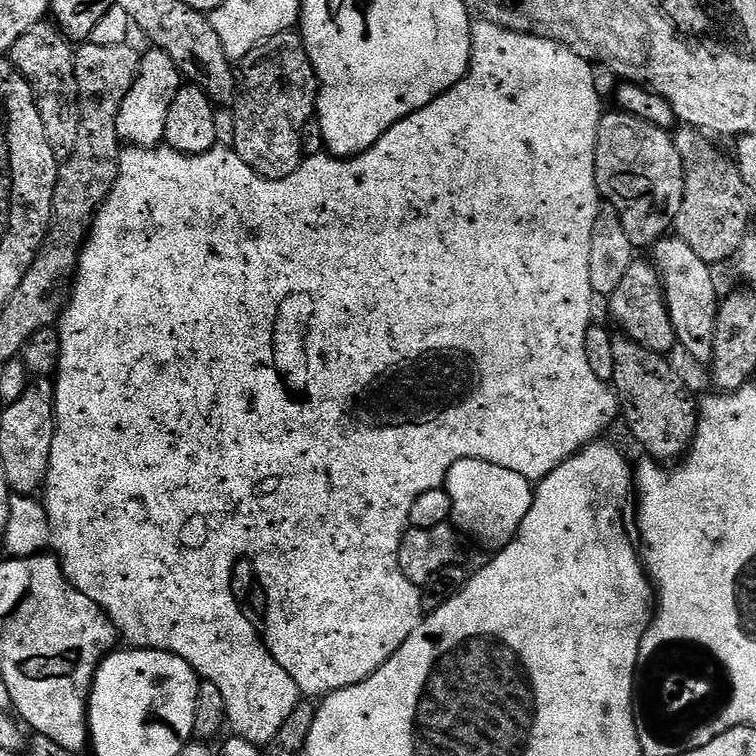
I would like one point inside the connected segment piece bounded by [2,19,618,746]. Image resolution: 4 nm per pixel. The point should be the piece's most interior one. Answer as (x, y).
(212, 405)

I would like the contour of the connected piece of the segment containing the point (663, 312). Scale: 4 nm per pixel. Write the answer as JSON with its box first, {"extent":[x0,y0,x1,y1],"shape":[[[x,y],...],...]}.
{"extent":[607,259,677,354],"shape":[[[633,259],[630,270],[626,270],[618,290],[614,290],[607,304],[613,318],[620,323],[619,331],[625,336],[630,336],[646,350],[668,354],[671,348],[677,347],[674,326],[670,322],[664,297],[664,288],[660,284],[660,275],[647,259]]]}

